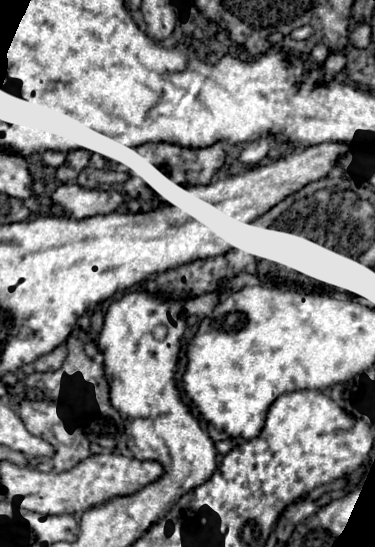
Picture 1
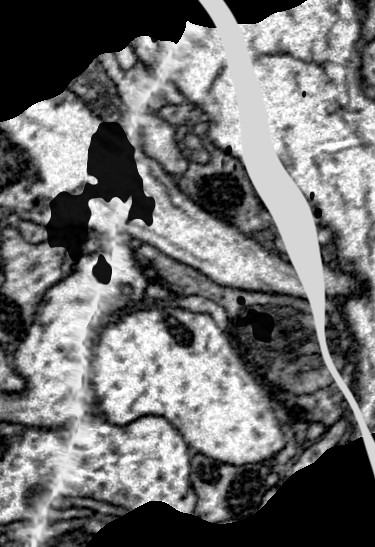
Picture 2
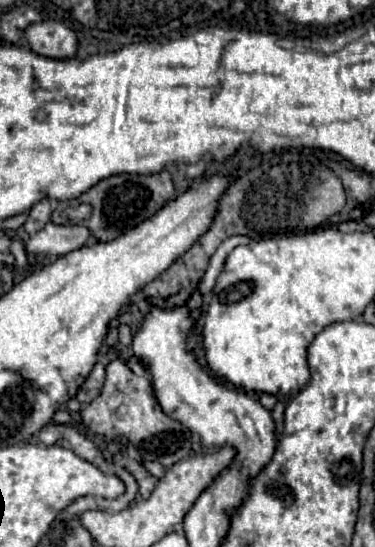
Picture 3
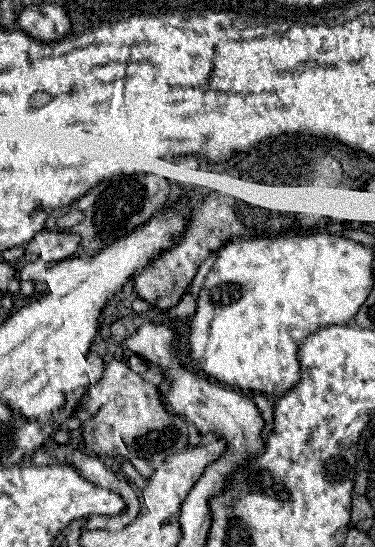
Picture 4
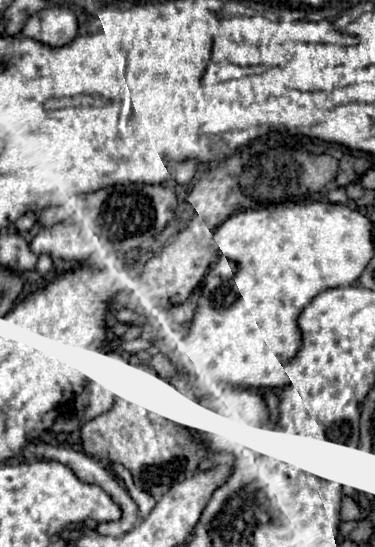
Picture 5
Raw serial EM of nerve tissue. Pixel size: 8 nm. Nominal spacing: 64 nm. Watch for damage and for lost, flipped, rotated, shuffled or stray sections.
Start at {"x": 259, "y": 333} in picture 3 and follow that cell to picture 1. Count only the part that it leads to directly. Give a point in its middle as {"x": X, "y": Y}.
{"x": 257, "y": 344}

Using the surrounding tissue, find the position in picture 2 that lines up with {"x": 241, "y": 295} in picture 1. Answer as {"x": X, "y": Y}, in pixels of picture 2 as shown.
{"x": 204, "y": 326}

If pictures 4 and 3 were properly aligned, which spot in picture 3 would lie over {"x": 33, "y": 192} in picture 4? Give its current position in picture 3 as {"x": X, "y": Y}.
{"x": 39, "y": 185}

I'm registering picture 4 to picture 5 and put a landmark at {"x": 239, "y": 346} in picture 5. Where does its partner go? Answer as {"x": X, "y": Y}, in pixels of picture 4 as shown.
{"x": 229, "y": 348}

